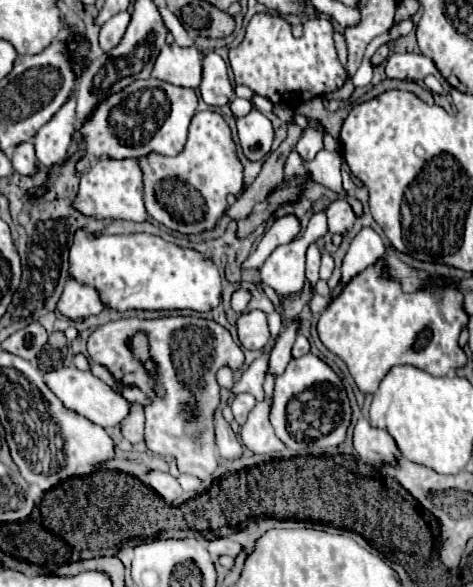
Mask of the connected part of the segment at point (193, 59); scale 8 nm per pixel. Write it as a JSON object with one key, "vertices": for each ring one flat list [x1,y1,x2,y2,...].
{"vertices":[[166,43,154,63,152,77,180,87,198,89,202,75,202,55,196,47,180,47]]}

